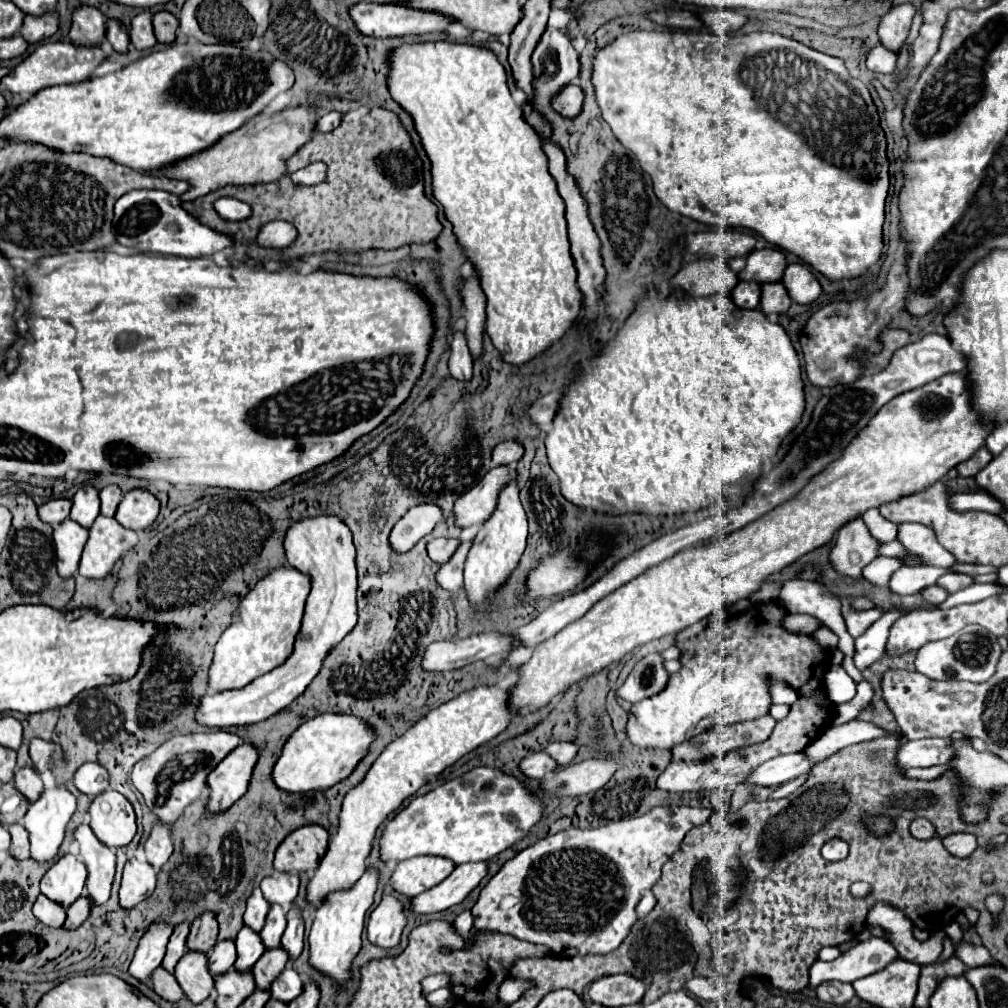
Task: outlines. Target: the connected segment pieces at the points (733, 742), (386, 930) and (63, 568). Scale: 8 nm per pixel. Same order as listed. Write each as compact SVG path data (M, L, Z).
M766 714L758 720L738 722L732 726L714 726L696 738L682 742L672 750L672 760L678 762L704 762L714 756L724 756L730 750L752 746L770 738L776 720Z
M386 894L382 902L372 910L368 918L368 940L380 948L394 948L400 944L402 930L406 926L406 914L402 902L394 894Z
M66 518L60 526L54 528L54 544L56 544L56 566L62 578L70 578L78 572L78 562L88 540L88 528Z

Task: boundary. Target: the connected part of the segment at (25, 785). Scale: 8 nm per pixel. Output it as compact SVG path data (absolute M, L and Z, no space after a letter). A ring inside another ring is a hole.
M18 768L14 772L14 786L30 804L36 802L42 794L42 778L32 768Z

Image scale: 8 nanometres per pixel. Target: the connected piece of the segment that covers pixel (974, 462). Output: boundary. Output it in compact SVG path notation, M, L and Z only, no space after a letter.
M982 446L970 460L962 462L962 464L956 466L956 468L958 468L960 476L976 476L976 474L978 474L990 460L992 460L992 454L988 452L986 446Z

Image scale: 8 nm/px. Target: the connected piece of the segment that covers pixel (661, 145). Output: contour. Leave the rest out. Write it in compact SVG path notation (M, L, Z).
M638 30L638 32L628 32L628 34L618 36L614 42L606 44L594 56L592 84L594 84L596 102L602 110L604 120L608 122L608 126L612 128L620 144L624 144L636 156L636 160L640 162L640 168L650 174L654 182L654 194L672 212L680 212L702 224L710 224L709 228L714 232L728 232L728 230L733 230L730 228L743 228L743 232L752 234L754 238L755 233L758 233L768 242L780 246L782 250L794 252L808 266L812 266L814 270L818 270L820 274L832 280L840 280L844 276L848 278L858 276L880 258L884 202L888 196L886 138L880 128L880 118L878 118L878 112L870 98L868 88L860 80L848 74L840 58L822 54L796 40L784 38L780 34L770 34L770 32L754 32L754 34L742 34L742 36L716 36L716 34L680 32L680 30L676 32Z

